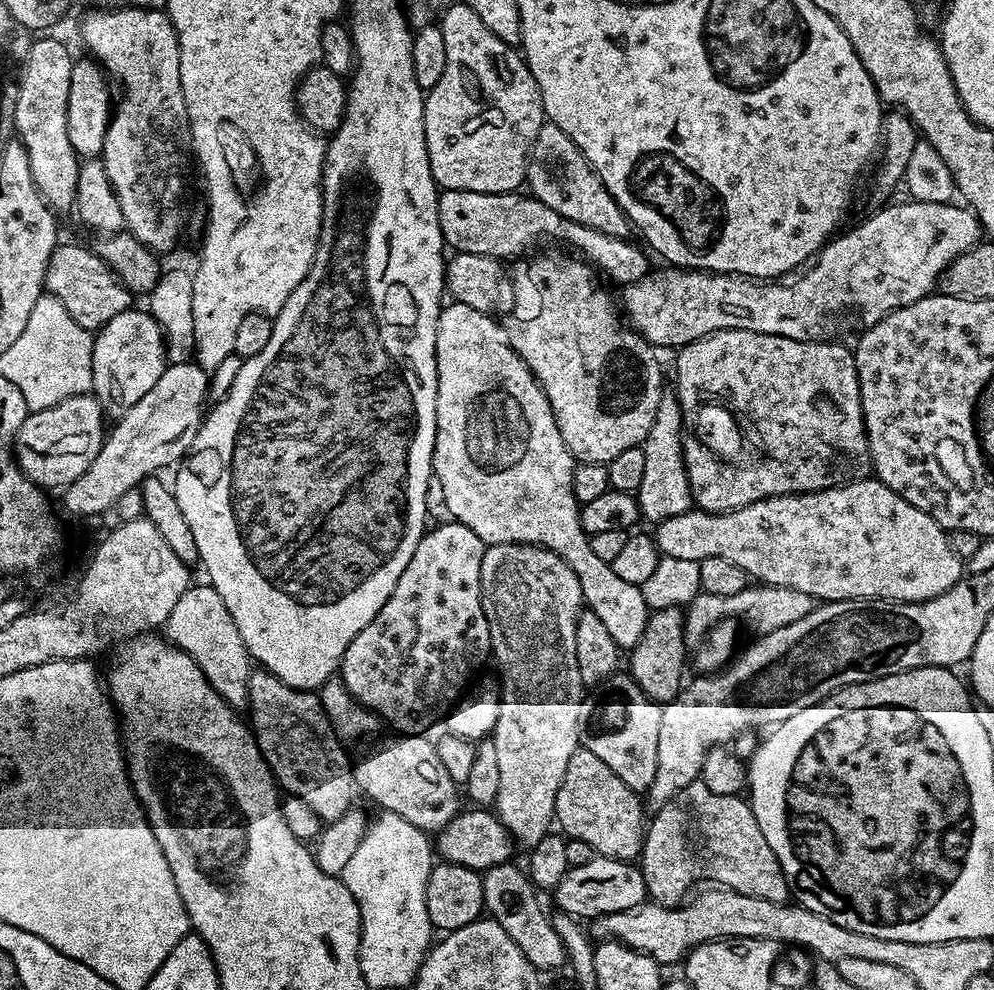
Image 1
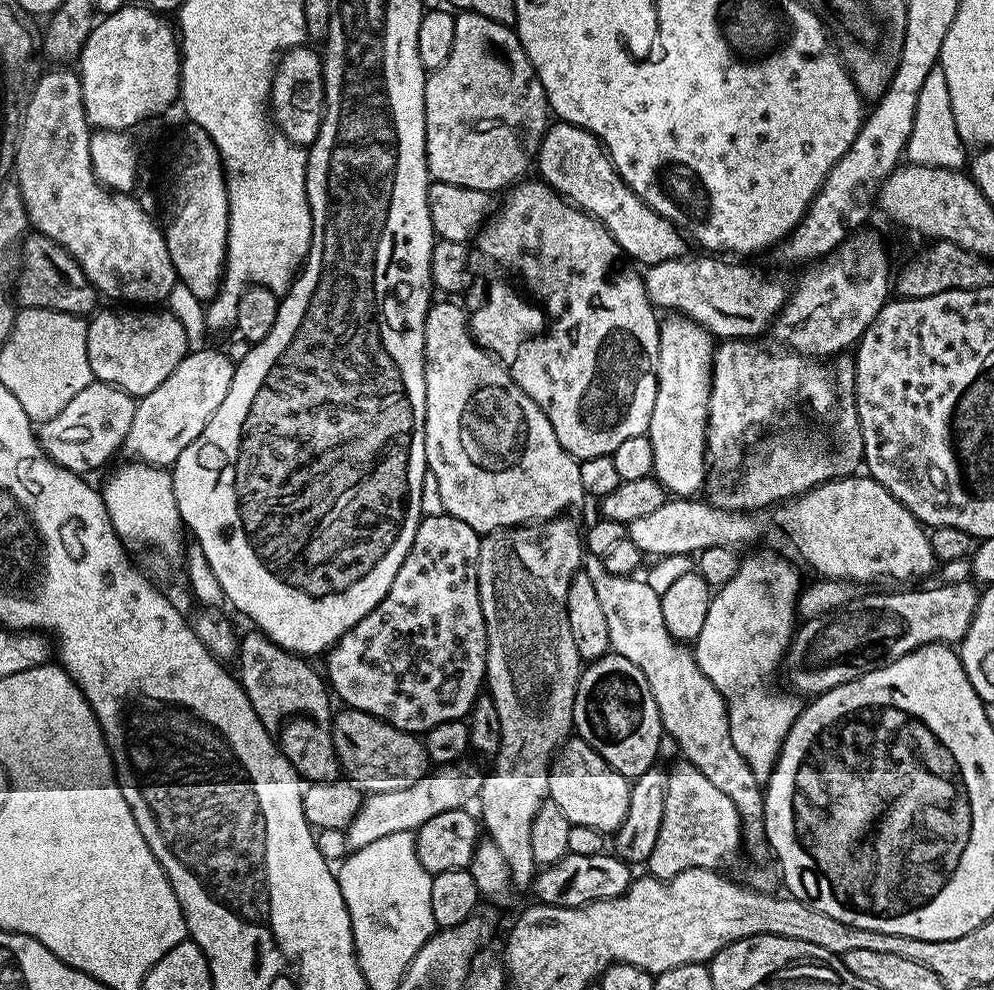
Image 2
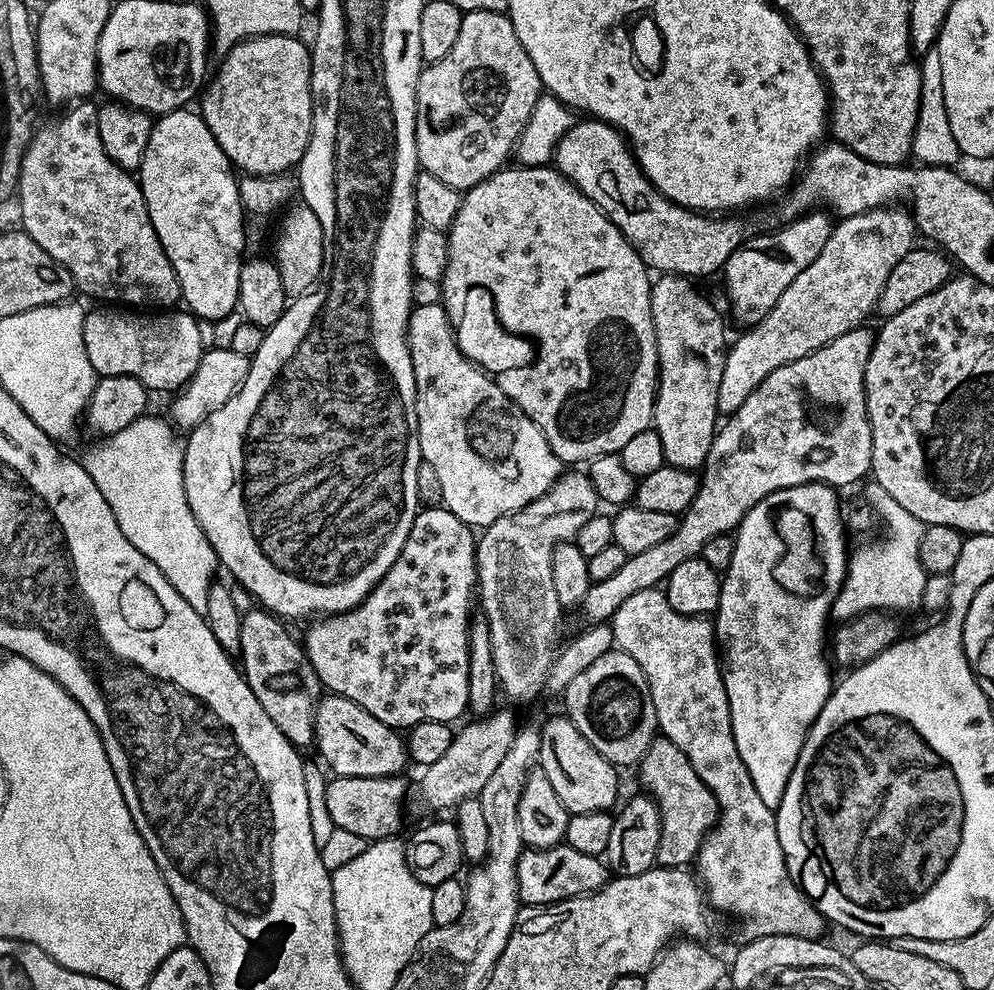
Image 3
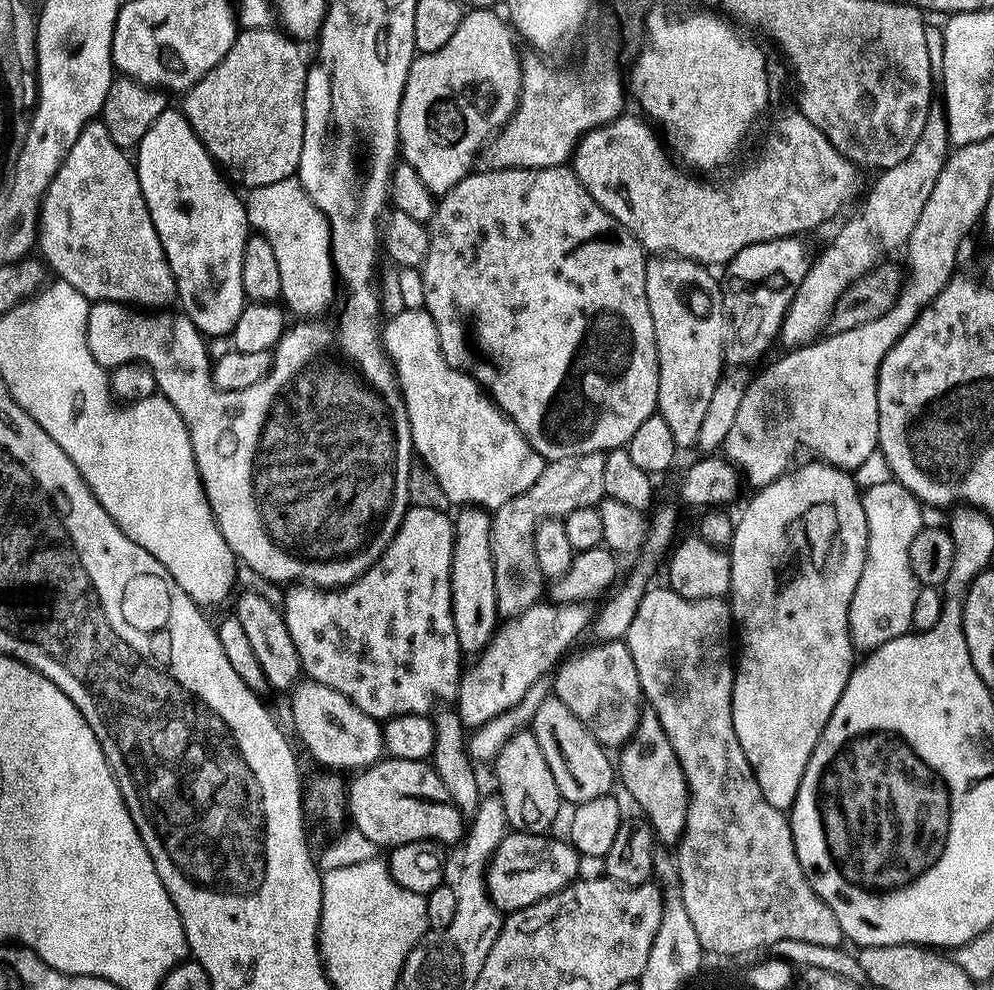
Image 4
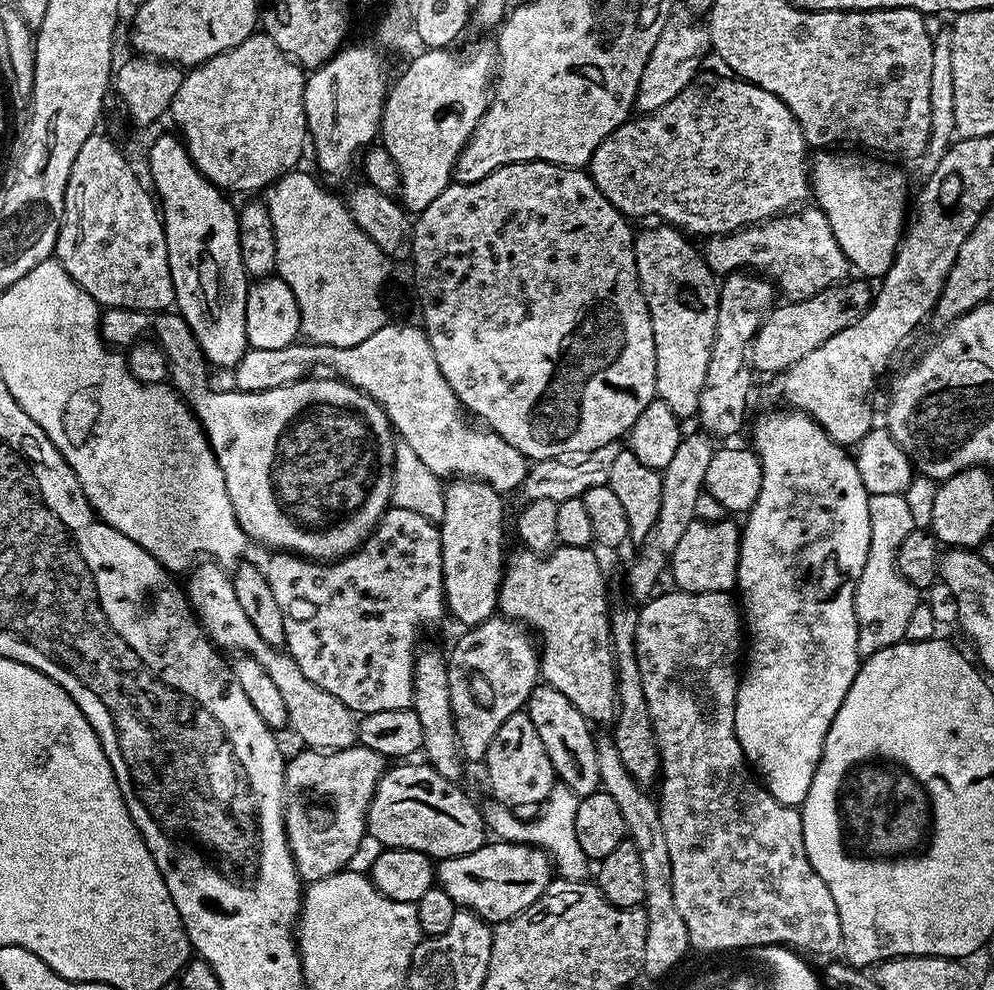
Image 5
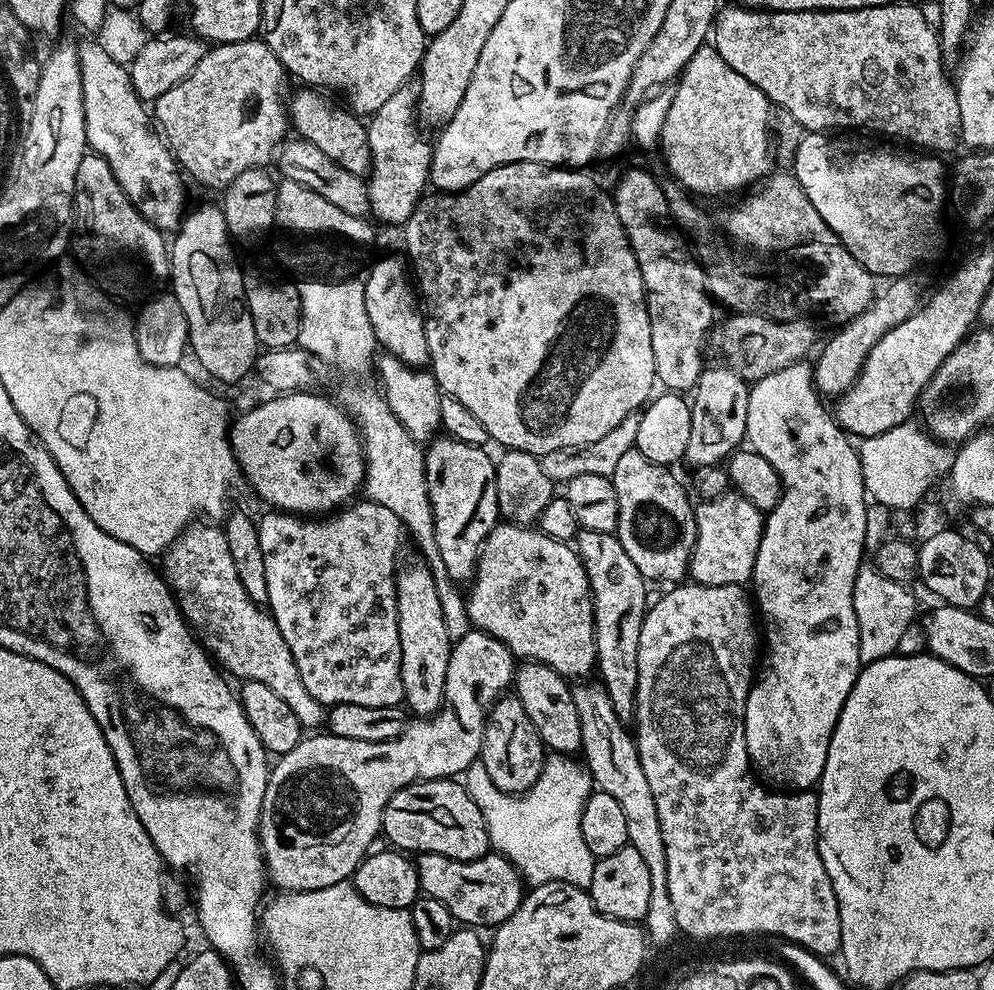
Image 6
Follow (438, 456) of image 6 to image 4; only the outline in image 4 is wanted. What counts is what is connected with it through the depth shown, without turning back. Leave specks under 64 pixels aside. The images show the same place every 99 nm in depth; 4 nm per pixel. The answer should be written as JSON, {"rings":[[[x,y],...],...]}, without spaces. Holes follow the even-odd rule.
{"rings":[[[464,506],[455,513],[452,525],[452,613],[458,646],[465,657],[475,658],[483,652],[496,633],[501,619],[494,586],[492,557],[492,516],[483,508]]]}

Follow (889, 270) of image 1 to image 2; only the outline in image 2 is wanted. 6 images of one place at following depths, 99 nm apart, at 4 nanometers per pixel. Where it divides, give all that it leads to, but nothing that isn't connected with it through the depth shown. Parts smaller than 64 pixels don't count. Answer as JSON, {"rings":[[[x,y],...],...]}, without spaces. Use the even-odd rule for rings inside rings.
{"rings":[[[700,254],[704,256],[692,256],[679,260],[667,260],[651,265],[643,273],[642,279],[646,286],[646,294],[650,298],[652,307],[663,310],[668,314],[689,316],[694,322],[698,322],[712,333],[713,337],[720,340],[746,340],[760,338],[763,332],[767,333],[776,322],[785,304],[788,303],[790,288],[787,288],[780,280],[772,276],[763,276],[752,268],[747,268],[747,263],[731,264],[731,259],[721,258],[716,254]]]}

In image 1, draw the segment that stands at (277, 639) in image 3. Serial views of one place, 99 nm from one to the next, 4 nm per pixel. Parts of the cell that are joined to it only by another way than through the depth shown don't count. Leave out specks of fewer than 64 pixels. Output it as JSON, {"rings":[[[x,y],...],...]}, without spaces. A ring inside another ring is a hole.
{"rings":[[[257,667],[248,679],[248,703],[247,711],[252,711],[252,720],[250,719],[250,727],[256,738],[256,745],[260,747],[260,753],[264,755],[264,761],[268,763],[268,769],[272,771],[276,778],[276,783],[287,795],[302,798],[302,802],[306,802],[306,806],[310,806],[310,810],[314,810],[314,814],[320,816],[321,821],[331,822],[338,818],[342,818],[349,808],[353,807],[352,792],[354,793],[354,760],[348,757],[348,752],[343,748],[341,737],[332,731],[332,723],[328,720],[328,716],[324,713],[324,707],[320,701],[319,695],[315,691],[305,690],[303,688],[295,688],[294,686],[286,686],[286,682],[282,682],[274,674],[270,674],[266,669]]]}

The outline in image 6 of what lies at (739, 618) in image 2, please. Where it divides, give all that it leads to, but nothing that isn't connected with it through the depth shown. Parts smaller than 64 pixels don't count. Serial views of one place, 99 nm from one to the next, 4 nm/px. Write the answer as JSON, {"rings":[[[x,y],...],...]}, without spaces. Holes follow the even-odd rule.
{"rings":[[[799,362],[792,366],[786,366],[784,370],[777,370],[774,374],[766,374],[766,378],[755,381],[748,389],[748,405],[746,406],[746,430],[748,435],[746,440],[751,451],[762,454],[762,458],[766,458],[766,462],[770,462],[770,466],[774,466],[774,470],[780,479],[782,491],[778,502],[772,507],[772,511],[767,513],[764,522],[764,533],[760,539],[758,554],[752,571],[751,583],[756,584],[754,604],[759,615],[761,617],[764,615],[768,619],[765,624],[764,621],[762,624],[762,640],[763,643],[764,640],[768,643],[768,653],[765,656],[763,653],[762,667],[759,669],[758,679],[748,691],[746,714],[744,715],[744,733],[746,734],[746,746],[748,747],[748,759],[751,767],[769,785],[780,790],[812,790],[819,785],[820,775],[826,766],[826,754],[830,746],[830,738],[834,734],[834,726],[838,722],[840,711],[843,710],[846,698],[850,694],[857,676],[860,675],[862,667],[860,655],[858,654],[858,622],[854,614],[854,598],[852,597],[854,594],[854,578],[858,571],[858,563],[856,564],[856,536],[858,540],[856,495],[861,495],[862,492],[862,466],[860,465],[857,445],[853,443],[848,433],[837,424],[835,415],[829,409],[828,412],[824,409],[823,402],[825,403],[821,393],[816,391],[813,365],[808,362]]]}

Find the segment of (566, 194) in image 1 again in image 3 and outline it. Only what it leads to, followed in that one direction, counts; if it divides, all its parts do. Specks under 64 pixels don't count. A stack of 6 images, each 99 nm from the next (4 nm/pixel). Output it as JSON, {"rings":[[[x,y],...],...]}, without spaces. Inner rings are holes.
{"rings":[[[581,120],[556,144],[556,171],[603,210],[653,273],[685,278],[717,275],[750,235],[743,222],[732,214],[692,212],[670,202],[648,181],[623,132],[605,120]]]}

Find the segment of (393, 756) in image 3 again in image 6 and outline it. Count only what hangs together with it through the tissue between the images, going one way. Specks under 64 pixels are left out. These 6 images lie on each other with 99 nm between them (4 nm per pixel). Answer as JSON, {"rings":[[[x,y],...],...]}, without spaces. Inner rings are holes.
{"rings":[[[215,523],[189,524],[163,553],[162,575],[176,598],[180,613],[204,651],[225,673],[233,672],[240,682],[253,680],[270,686],[270,690],[294,710],[305,730],[319,729],[316,727],[319,724],[321,727],[326,720],[325,705],[319,704],[310,690],[306,690],[302,674],[298,674],[298,666],[294,666],[294,654],[290,654],[290,646],[286,646],[286,638],[282,638],[271,615],[246,594],[238,570],[234,570],[234,558],[230,558],[230,546],[223,531],[212,524]]]}

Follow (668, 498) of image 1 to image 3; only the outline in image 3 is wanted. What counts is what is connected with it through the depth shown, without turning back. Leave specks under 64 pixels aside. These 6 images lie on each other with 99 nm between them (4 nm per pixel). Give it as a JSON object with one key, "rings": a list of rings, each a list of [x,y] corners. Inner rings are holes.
{"rings":[[[664,274],[652,286],[650,314],[660,359],[652,419],[658,438],[662,438],[665,465],[700,470],[718,427],[718,385],[726,340],[724,344],[724,320],[719,310],[692,284],[683,276]]]}

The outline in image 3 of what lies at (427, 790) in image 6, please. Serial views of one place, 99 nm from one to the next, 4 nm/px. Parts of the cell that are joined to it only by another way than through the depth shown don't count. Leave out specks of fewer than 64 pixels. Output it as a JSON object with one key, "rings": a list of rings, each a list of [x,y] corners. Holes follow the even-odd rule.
{"rings":[[[399,775],[382,778],[336,776],[329,779],[326,807],[335,827],[358,834],[364,842],[395,837],[404,820],[404,784],[400,779]]]}

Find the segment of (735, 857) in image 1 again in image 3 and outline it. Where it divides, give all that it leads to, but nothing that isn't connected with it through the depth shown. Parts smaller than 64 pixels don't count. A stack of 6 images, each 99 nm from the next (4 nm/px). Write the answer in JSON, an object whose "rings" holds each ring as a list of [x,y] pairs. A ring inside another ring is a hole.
{"rings":[[[657,735],[650,742],[646,754],[641,758],[640,784],[645,793],[660,811],[662,822],[662,838],[658,842],[657,865],[661,868],[682,868],[691,865],[700,853],[702,842],[708,837],[709,830],[715,826],[720,815],[720,807],[716,805],[714,794],[698,778],[698,770],[690,766],[690,758],[670,742],[670,738]]]}

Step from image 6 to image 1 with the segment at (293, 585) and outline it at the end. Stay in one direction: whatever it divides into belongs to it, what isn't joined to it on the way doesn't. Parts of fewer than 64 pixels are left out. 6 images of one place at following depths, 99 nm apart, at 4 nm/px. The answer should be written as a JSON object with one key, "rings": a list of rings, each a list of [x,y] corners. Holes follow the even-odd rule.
{"rings":[[[453,522],[429,527],[425,531],[424,537],[418,542],[410,562],[406,562],[406,570],[402,570],[402,578],[398,578],[398,586],[394,586],[394,594],[390,594],[390,598],[386,598],[386,606],[382,606],[382,610],[378,610],[374,622],[370,622],[370,626],[366,626],[366,630],[362,630],[362,634],[358,634],[358,638],[354,638],[354,642],[350,642],[350,646],[346,646],[346,654],[340,659],[340,667],[338,669],[338,675],[344,681],[346,690],[363,708],[368,709],[369,712],[375,712],[383,723],[385,720],[392,727],[392,730],[397,733],[427,733],[429,731],[427,728],[439,716],[440,719],[447,717],[457,701],[465,695],[463,692],[464,687],[468,684],[468,679],[484,663],[489,663],[492,651],[490,626],[486,622],[486,614],[482,610],[482,558],[484,557],[485,547],[484,541],[478,538],[478,534],[474,534],[474,530],[470,530],[465,524]]]}

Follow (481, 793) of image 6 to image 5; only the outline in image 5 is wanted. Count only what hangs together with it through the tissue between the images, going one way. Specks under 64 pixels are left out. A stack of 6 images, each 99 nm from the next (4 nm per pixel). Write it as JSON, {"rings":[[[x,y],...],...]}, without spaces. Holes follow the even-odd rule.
{"rings":[[[557,782],[552,787],[547,800],[544,801],[540,812],[532,821],[519,820],[513,809],[504,804],[488,802],[483,805],[484,823],[489,833],[493,832],[496,840],[509,840],[512,844],[531,844],[540,848],[552,857],[555,871],[565,880],[588,880],[590,861],[582,854],[582,846],[578,846],[578,834],[574,834],[574,814],[580,805],[580,797],[572,793],[565,784]]]}

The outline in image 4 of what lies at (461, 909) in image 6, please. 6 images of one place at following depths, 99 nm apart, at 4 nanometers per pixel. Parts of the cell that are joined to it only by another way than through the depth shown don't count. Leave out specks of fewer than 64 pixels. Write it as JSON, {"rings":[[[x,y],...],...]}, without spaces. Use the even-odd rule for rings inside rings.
{"rings":[[[509,831],[492,855],[484,881],[492,895],[494,906],[501,913],[511,914],[531,904],[537,904],[555,892],[560,892],[581,875],[582,857],[567,839],[555,840],[552,834],[535,836],[529,832]]]}

